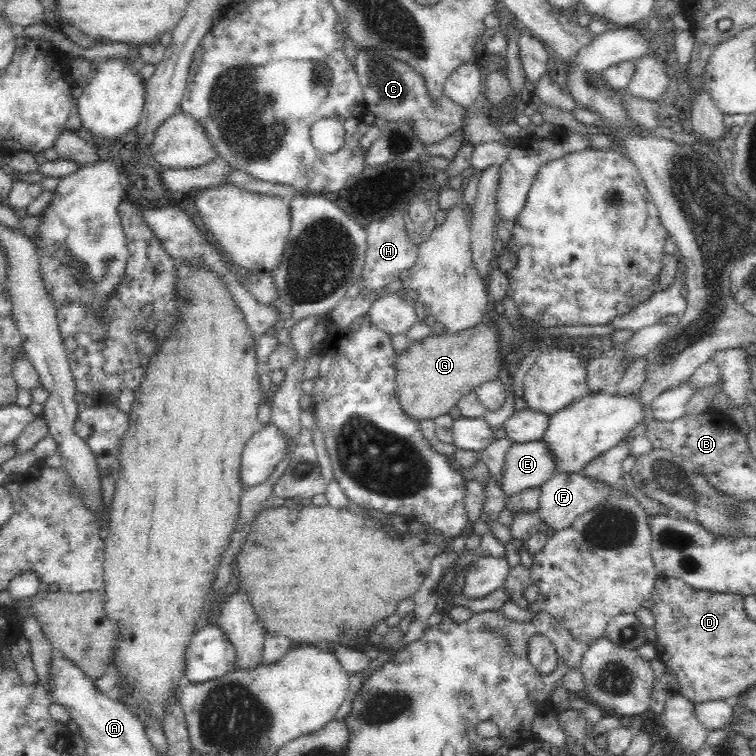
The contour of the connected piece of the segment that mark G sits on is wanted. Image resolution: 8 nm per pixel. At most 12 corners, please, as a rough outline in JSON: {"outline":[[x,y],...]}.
{"outline":[[483,319],[397,354],[406,416],[435,419],[498,378],[499,335]]}

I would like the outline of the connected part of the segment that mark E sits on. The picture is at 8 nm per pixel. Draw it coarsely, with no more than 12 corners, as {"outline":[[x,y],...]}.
{"outline":[[545,442],[513,443],[505,454],[506,498],[541,487],[555,472]]}

